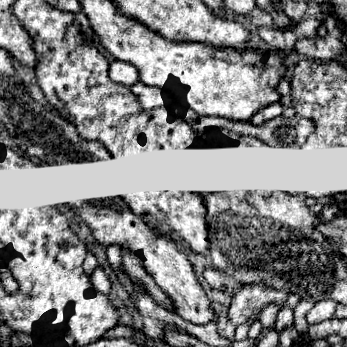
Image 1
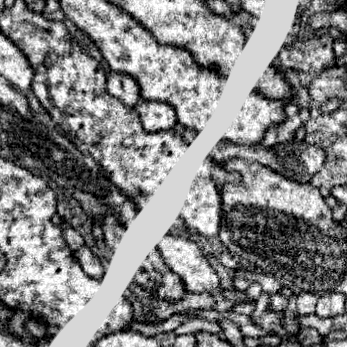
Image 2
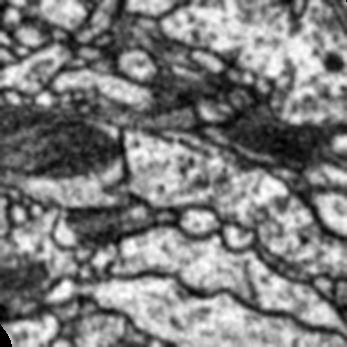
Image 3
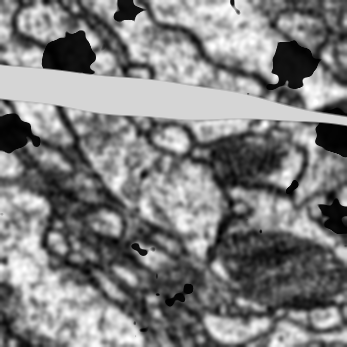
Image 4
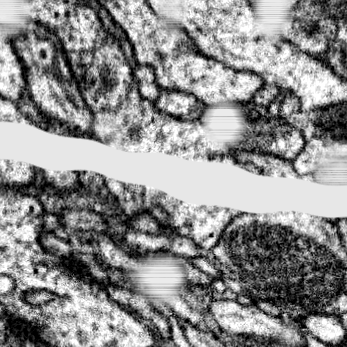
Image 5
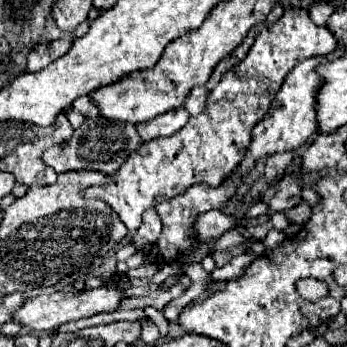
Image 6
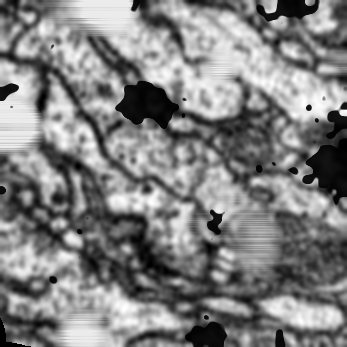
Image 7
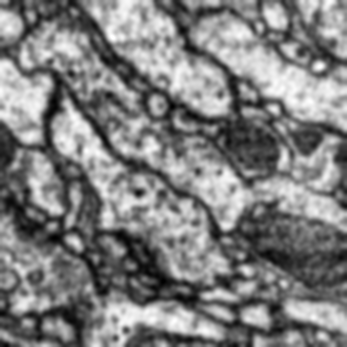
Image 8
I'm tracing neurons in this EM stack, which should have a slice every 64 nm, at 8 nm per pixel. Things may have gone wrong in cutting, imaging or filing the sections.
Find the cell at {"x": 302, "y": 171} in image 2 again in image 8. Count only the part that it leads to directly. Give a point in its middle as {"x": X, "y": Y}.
{"x": 253, "y": 147}

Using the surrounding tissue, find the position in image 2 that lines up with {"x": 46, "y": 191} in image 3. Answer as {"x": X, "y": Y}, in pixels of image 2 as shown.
{"x": 311, "y": 207}

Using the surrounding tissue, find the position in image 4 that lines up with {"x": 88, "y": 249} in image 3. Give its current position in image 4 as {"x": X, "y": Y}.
{"x": 280, "y": 137}

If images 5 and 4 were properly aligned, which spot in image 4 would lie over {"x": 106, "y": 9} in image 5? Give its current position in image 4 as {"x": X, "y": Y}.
{"x": 103, "y": 22}

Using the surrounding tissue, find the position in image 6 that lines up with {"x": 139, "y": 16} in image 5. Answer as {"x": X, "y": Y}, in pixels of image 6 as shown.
{"x": 210, "y": 38}

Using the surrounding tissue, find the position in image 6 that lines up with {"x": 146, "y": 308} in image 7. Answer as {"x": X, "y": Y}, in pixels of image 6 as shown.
{"x": 200, "y": 308}

